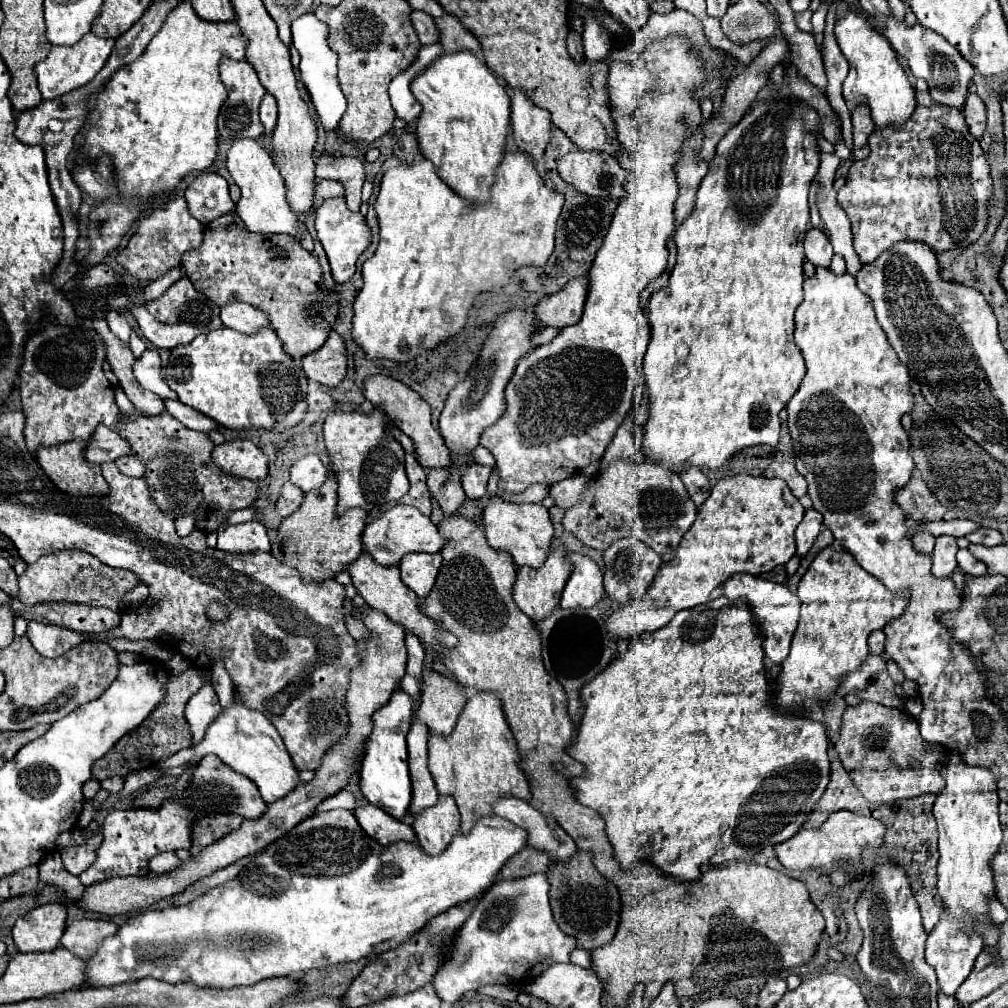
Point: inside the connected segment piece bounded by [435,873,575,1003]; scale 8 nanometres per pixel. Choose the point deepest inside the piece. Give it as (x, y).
(511, 936)

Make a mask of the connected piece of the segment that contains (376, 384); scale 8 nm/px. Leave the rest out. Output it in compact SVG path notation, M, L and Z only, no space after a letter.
M371 375L363 381L363 395L373 403L373 405L383 405L385 413L391 417L391 421L415 441L417 447L417 457L419 463L425 469L431 467L449 467L449 449L445 445L445 439L441 437L441 433L431 425L431 409L429 405L407 385L403 385L397 379L391 379L387 375Z

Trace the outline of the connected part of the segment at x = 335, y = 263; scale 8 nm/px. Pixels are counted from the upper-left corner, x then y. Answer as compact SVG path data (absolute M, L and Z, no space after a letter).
M335 197L335 199L325 199L321 203L321 207L317 207L317 219L315 219L315 229L317 229L317 237L327 253L327 259L331 263L331 271L333 271L333 279L337 283L345 283L353 277L355 273L355 263L359 259L359 255L369 247L371 243L371 229L365 221L365 217L357 211L351 211L345 203L345 197Z

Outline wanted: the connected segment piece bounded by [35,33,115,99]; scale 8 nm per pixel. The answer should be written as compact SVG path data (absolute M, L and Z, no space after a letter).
M87 33L79 43L71 45L71 47L53 45L47 59L43 59L41 63L35 65L39 91L41 91L43 99L57 99L73 89L87 85L103 69L113 47L115 47L115 39L103 39L103 37L93 35L93 33Z

